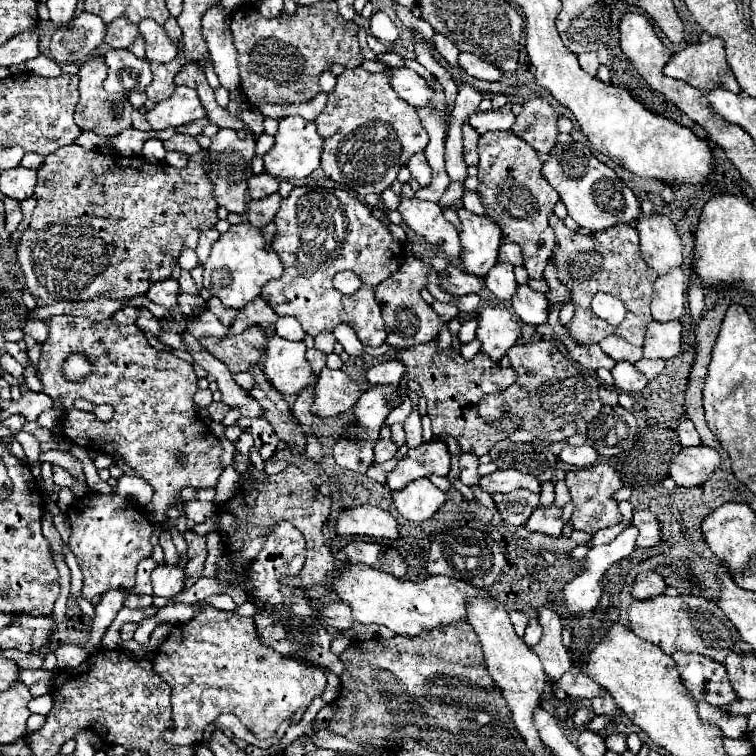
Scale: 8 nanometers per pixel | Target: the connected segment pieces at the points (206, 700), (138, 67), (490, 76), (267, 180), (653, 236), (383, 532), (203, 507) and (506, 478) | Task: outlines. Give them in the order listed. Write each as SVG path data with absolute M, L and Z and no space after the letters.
M213 606L203 608L187 624L177 624L169 638L157 648L153 670L171 686L173 728L163 732L163 740L171 746L197 746L205 728L221 714L235 714L257 738L271 738L283 720L289 720L299 708L307 710L313 698L321 696L327 686L325 672L317 666L305 666L293 658L269 650L257 640L251 618L239 618L235 612L223 612Z
M109 48L105 52L105 62L109 66L109 74L103 82L107 92L143 92L151 82L149 62L137 58L131 50Z
M461 52L459 54L459 64L461 64L461 68L467 74L471 74L471 76L475 76L479 80L495 82L495 80L501 80L503 78L503 72L497 66L493 66L487 60L481 60L479 56L473 56L469 52Z
M263 172L259 176L251 176L249 182L247 182L247 186L249 186L251 198L253 200L261 200L261 198L267 198L269 194L273 194L273 192L279 190L279 180L273 178L273 176L269 176L267 172Z
M641 216L637 232L641 238L641 256L659 276L683 264L683 244L675 224L667 216Z
M355 506L343 510L337 518L337 532L341 536L373 536L399 540L399 524L397 520L381 508L375 506Z
M189 500L183 504L183 508L185 508L185 516L197 524L211 518L211 514L215 510L213 502L199 502L199 500Z
M497 470L493 474L481 476L479 488L485 490L487 494L497 494L497 492L507 494L515 488L527 488L531 492L541 492L541 484L531 474L523 474L519 470Z

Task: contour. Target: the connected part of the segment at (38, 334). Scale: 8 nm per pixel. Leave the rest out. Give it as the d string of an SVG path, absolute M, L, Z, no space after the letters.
M27 320L25 334L29 334L31 338L35 338L39 344L43 344L49 338L49 328L45 321Z

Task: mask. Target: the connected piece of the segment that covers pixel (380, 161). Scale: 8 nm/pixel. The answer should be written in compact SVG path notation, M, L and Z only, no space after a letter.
M361 66L345 70L337 76L337 84L327 94L323 112L315 118L317 132L323 138L321 168L325 176L359 196L369 192L381 194L393 184L401 166L427 146L427 132L417 110L393 92L389 76L387 70L371 74Z

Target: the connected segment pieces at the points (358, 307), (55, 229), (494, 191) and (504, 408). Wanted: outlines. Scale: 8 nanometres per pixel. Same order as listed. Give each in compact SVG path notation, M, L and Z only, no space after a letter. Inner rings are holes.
M307 186L293 188L291 194L281 200L281 208L273 222L277 226L277 232L273 238L273 250L281 258L285 272L281 278L269 282L263 288L261 292L263 300L279 316L295 316L301 322L303 330L311 336L317 336L323 330L333 330L341 322L349 322L357 330L363 346L385 344L387 330L373 292L377 284L387 280L405 262L407 258L405 246L393 240L391 232L377 218L371 216L371 210L363 202L359 202L355 196L339 188L307 188ZM341 270L353 270L363 280L363 286L351 296L341 294L331 282L333 276Z
M69 144L49 154L37 170L33 194L37 206L31 224L17 244L17 260L37 304L93 298L129 300L145 294L153 282L169 278L181 248L195 250L201 232L217 222L217 202L213 200L213 184L205 176L204 158L205 152L201 151L189 156L185 168L173 168L165 162L151 164L141 156L127 158L83 150L79 144Z
M487 132L479 138L479 188L477 194L487 216L501 228L503 240L515 242L523 250L525 268L531 280L543 280L543 268L555 250L555 234L547 224L553 206L559 202L557 190L541 176L543 162L537 152L513 132Z
M539 340L533 344L515 344L509 348L507 356L517 372L517 382L481 400L479 414L485 418L485 422L497 424L507 412L511 412L519 418L519 428L533 432L537 440L561 442L577 432L585 432L587 424L601 412L603 402L597 394L597 374L563 356L553 342Z

